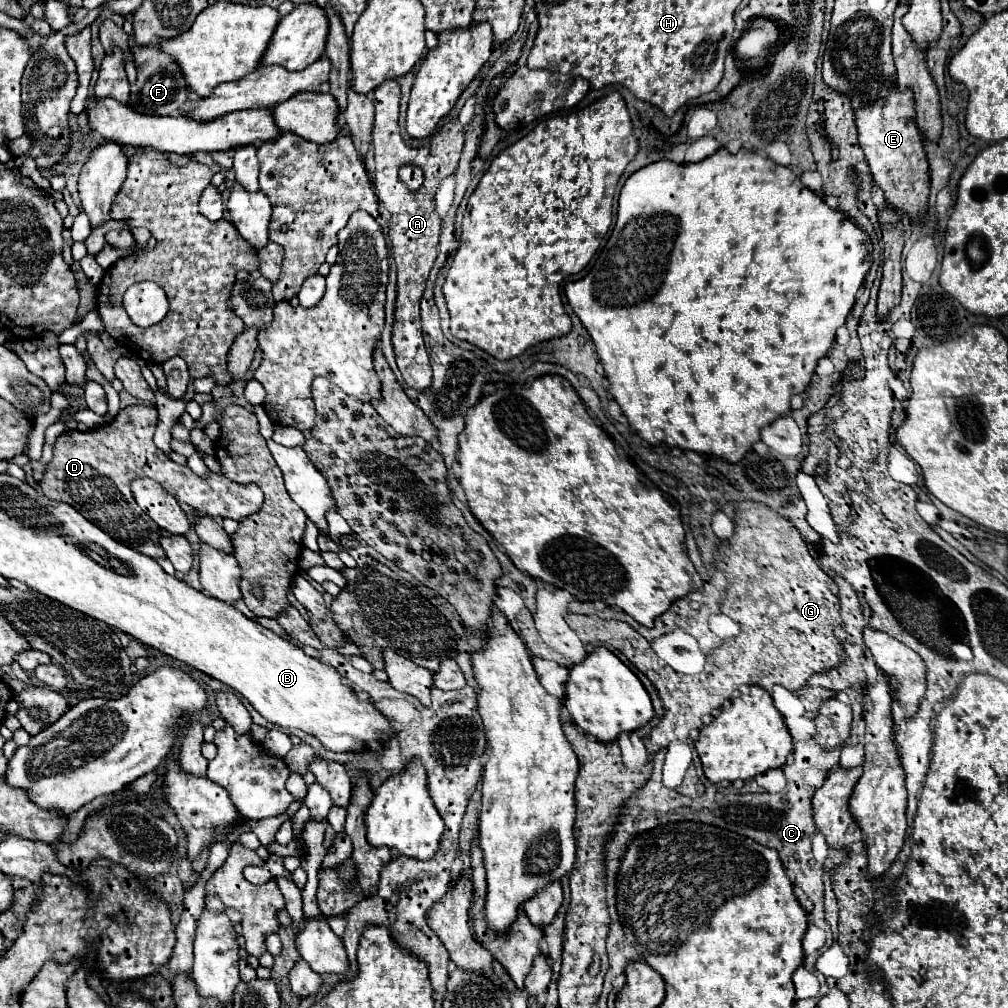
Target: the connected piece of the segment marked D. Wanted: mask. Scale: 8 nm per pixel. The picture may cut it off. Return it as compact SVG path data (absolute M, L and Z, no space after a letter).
M136 404L118 412L116 420L92 428L86 432L66 430L54 444L54 458L46 466L40 488L46 498L62 500L74 506L84 518L102 528L114 540L158 560L164 558L164 550L160 546L162 532L150 520L146 522L140 506L136 504L130 482L136 476L154 476L162 480L162 486L176 494L176 500L186 504L198 504L198 512L206 516L222 516L232 520L248 518L258 512L264 502L264 494L254 484L238 484L228 480L222 474L208 472L206 478L194 474L188 466L180 466L172 462L162 450L152 442L154 430L158 422L158 412L154 406Z

